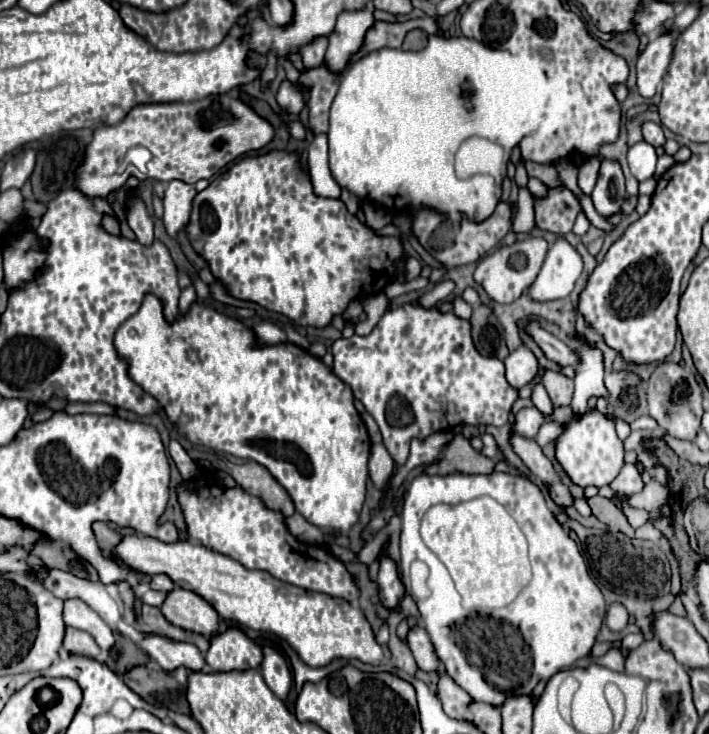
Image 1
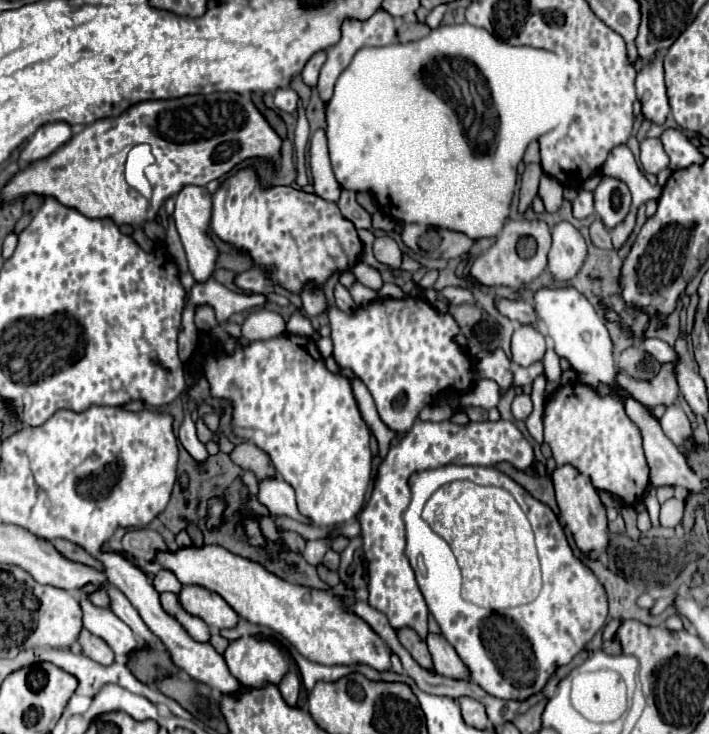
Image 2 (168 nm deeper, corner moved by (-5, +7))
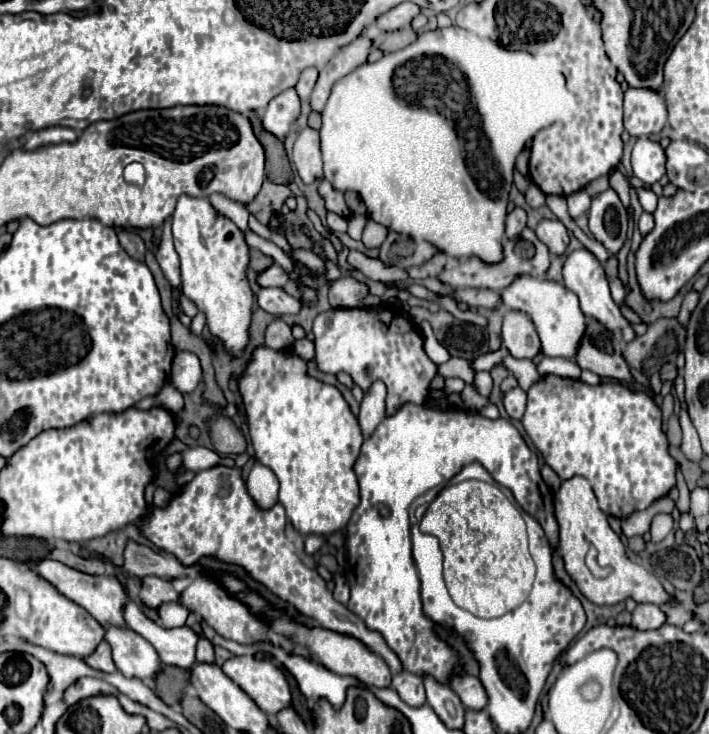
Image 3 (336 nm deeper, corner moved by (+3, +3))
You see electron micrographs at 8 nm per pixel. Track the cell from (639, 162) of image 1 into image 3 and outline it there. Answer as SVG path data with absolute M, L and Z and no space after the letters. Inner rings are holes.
M639 138L633 146L633 174L643 184L653 184L665 174L665 152L659 142L651 142L649 138Z

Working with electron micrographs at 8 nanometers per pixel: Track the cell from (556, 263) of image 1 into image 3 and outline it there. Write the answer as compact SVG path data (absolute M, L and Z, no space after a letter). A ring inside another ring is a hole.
M541 220L535 232L537 238L549 248L553 256L565 254L569 246L569 236L567 236L567 228L559 220Z

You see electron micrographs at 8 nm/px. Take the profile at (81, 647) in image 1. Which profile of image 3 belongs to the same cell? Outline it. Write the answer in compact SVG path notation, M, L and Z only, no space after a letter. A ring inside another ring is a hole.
M105 640L95 648L93 654L89 654L89 656L85 658L85 662L87 662L91 668L101 670L101 672L115 672L115 670L117 670L115 664L113 664L113 660L111 660L111 648L109 648L109 644L107 644Z

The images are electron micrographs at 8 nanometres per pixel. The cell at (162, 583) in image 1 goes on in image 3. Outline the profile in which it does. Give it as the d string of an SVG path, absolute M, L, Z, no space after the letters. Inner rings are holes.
M145 576L139 592L139 600L149 608L157 608L163 602L179 600L179 594L175 592L169 580L163 580L159 576Z

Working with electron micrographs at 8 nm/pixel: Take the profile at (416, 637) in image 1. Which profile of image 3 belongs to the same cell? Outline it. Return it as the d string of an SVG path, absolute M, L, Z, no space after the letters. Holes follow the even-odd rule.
M453 674L449 678L449 688L461 698L461 702L471 710L481 710L487 704L485 690L475 676Z

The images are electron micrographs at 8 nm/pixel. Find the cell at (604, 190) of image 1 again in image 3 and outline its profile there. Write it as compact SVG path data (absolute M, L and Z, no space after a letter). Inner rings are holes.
M607 188L593 198L589 210L589 230L609 254L617 254L627 236L627 210L623 208L617 192Z

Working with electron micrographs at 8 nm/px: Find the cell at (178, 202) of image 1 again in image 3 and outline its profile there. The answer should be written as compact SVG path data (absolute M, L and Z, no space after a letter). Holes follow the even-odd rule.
M183 194L171 216L175 250L181 260L181 292L197 304L207 316L207 326L233 356L241 356L247 346L247 328L251 322L253 292L245 280L249 264L249 248L243 232L209 204L207 198Z

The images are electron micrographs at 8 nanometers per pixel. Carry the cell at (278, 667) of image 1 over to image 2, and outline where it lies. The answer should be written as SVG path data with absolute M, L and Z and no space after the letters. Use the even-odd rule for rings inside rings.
M289 672L281 684L279 684L279 692L283 696L283 700L289 704L289 706L297 706L297 698L299 698L299 688L301 688L301 682L299 682L299 676L295 672Z

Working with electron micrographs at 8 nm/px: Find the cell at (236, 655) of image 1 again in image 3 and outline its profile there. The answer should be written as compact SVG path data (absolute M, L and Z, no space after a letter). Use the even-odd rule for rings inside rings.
M233 656L221 668L269 716L291 706L285 674L273 662L253 656Z

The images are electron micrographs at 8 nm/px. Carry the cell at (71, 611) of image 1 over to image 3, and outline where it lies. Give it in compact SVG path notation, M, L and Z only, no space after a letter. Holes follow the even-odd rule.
M105 626L105 640L111 646L113 662L119 672L146 685L149 685L149 680L154 681L155 674L159 672L159 656L145 638L129 628Z

